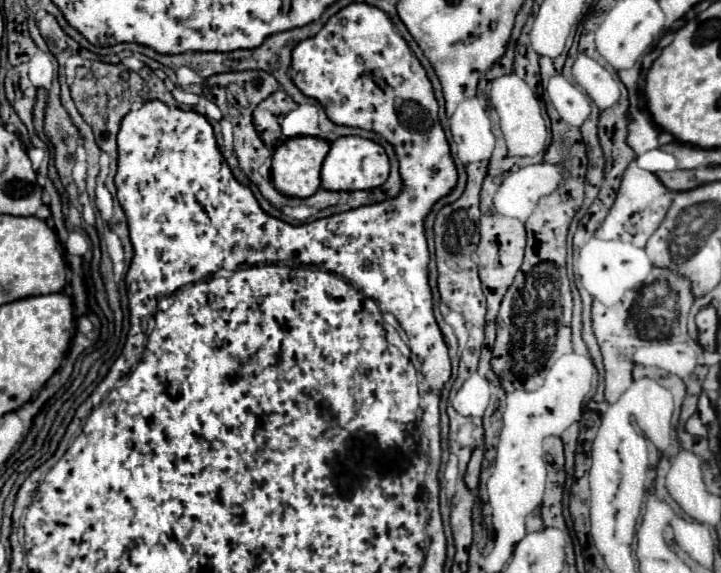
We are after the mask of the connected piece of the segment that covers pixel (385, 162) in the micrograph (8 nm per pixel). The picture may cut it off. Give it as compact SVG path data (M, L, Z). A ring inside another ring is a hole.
M339 137L337 141L333 141L331 151L327 153L321 169L321 185L329 191L363 191L363 189L367 191L381 187L387 181L387 177L389 177L389 157L385 149L379 143L373 143L363 137Z

